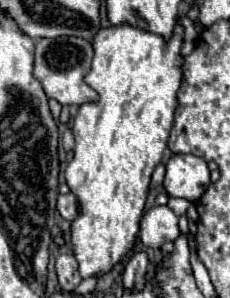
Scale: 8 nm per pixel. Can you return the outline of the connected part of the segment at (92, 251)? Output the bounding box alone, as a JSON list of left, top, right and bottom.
[65,23,183,277]

